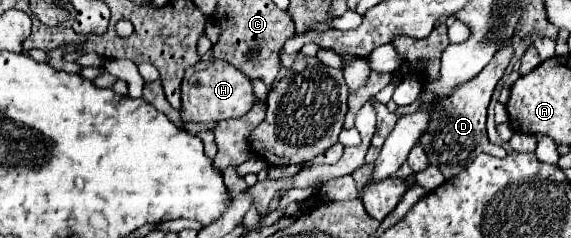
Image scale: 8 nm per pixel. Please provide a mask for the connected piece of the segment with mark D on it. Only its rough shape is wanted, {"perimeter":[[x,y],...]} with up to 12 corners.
{"perimeter":[[512,47],[432,109],[422,135],[446,179],[480,153],[508,154],[486,137],[486,109]]}

